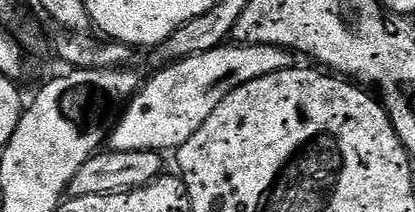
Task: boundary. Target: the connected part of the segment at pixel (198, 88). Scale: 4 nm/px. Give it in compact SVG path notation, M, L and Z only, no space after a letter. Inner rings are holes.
M227 42L204 54L159 67L159 72L151 80L147 79L123 107L127 108L123 110L118 125L109 133L109 147L115 152L152 150L165 153L166 148L177 150L196 134L196 130L200 130L200 126L204 126L204 122L208 122L208 114L212 114L232 90L261 76L295 67L295 64L295 53L287 52L285 48Z

